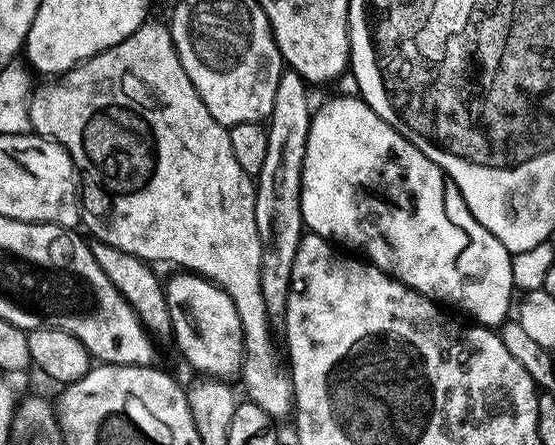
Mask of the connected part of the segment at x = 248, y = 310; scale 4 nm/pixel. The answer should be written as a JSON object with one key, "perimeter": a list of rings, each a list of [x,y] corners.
{"perimeter":[[[144,22],[144,24],[142,24],[142,26],[141,26],[141,27],[139,27],[139,29],[137,29],[137,30],[136,30],[136,31],[135,31],[135,32],[134,32],[134,33],[133,33],[133,34],[129,34],[129,38],[125,38],[125,39],[124,39],[124,40],[122,40],[122,41],[121,41],[121,42],[117,42],[117,46],[109,46],[109,47],[108,47],[108,48],[106,48],[106,49],[105,49],[105,50],[104,50],[104,51],[103,51],[103,52],[99,52],[99,53],[98,53],[98,54],[97,54],[97,55],[95,55],[95,56],[90,56],[90,58],[88,58],[88,59],[87,59],[87,60],[84,60],[84,61],[83,61],[83,63],[82,63],[82,64],[77,64],[77,65],[75,65],[75,67],[73,67],[73,68],[70,68],[70,70],[69,70],[69,71],[68,71],[68,72],[65,72],[65,73],[62,73],[62,75],[60,75],[60,76],[59,76],[59,77],[58,77],[58,79],[56,79],[56,80],[59,80],[59,81],[57,81],[57,82],[56,82],[56,84],[51,84],[51,85],[49,85],[49,86],[48,86],[48,88],[43,88],[43,89],[41,89],[41,90],[40,90],[40,92],[39,92],[39,89],[38,89],[38,91],[36,91],[36,92],[35,92],[35,93],[34,93],[34,95],[32,95],[32,97],[31,97],[31,127],[32,127],[32,129],[33,129],[33,132],[34,132],[34,135],[37,135],[37,136],[45,136],[45,137],[47,137],[47,139],[49,139],[49,140],[53,140],[53,141],[55,141],[55,143],[57,143],[57,144],[59,144],[59,145],[61,145],[61,146],[62,146],[62,147],[63,147],[63,149],[65,149],[65,150],[66,150],[66,152],[67,152],[67,153],[68,153],[68,154],[70,154],[70,156],[71,156],[71,160],[72,160],[72,161],[73,161],[73,163],[74,163],[74,164],[75,164],[75,171],[76,171],[76,173],[77,173],[77,180],[78,180],[78,183],[79,183],[79,184],[80,184],[80,185],[81,185],[81,224],[82,224],[82,227],[84,227],[84,226],[85,226],[85,227],[87,227],[87,228],[88,228],[88,230],[89,230],[89,231],[91,231],[91,232],[92,232],[92,233],[91,233],[91,234],[90,234],[90,235],[91,235],[91,236],[92,236],[92,237],[94,237],[94,239],[97,239],[97,240],[100,240],[100,241],[101,241],[101,242],[102,242],[102,244],[108,244],[108,245],[109,245],[109,247],[111,247],[111,248],[116,248],[116,249],[117,249],[117,250],[121,250],[121,251],[122,251],[122,252],[128,252],[128,253],[129,253],[129,254],[130,254],[130,256],[137,256],[137,257],[139,257],[139,259],[141,259],[141,260],[145,260],[145,261],[148,261],[148,262],[156,262],[156,261],[155,261],[155,260],[164,260],[164,262],[165,262],[165,263],[167,263],[167,264],[179,264],[179,265],[175,265],[175,266],[178,266],[178,267],[179,267],[179,268],[180,268],[180,269],[183,269],[183,270],[190,270],[190,271],[191,271],[191,272],[192,272],[192,273],[195,273],[195,274],[198,274],[198,275],[200,275],[200,276],[202,276],[202,277],[203,277],[203,279],[204,279],[204,280],[209,280],[209,281],[211,281],[211,283],[213,283],[213,284],[215,284],[215,285],[217,285],[217,286],[218,286],[218,287],[219,287],[219,288],[223,288],[223,289],[224,289],[224,290],[225,290],[225,294],[229,294],[229,298],[230,298],[230,299],[231,299],[231,301],[232,301],[232,302],[233,302],[233,306],[237,306],[237,314],[238,314],[238,315],[239,315],[239,317],[240,317],[240,318],[241,318],[241,322],[242,322],[242,323],[243,323],[243,351],[244,351],[244,353],[243,353],[243,366],[242,366],[242,369],[241,369],[241,377],[242,377],[242,376],[243,376],[243,388],[244,388],[244,390],[245,390],[245,391],[247,391],[247,396],[246,396],[246,399],[247,399],[247,400],[248,400],[248,401],[250,401],[250,403],[253,403],[253,404],[256,404],[256,405],[257,405],[257,406],[261,406],[261,410],[265,410],[265,414],[269,414],[269,415],[270,415],[270,416],[271,416],[271,419],[272,419],[272,421],[275,421],[275,422],[280,422],[280,421],[279,421],[279,420],[283,420],[283,419],[285,419],[285,418],[286,418],[286,416],[287,416],[287,419],[288,419],[288,417],[290,417],[290,416],[291,416],[291,415],[292,415],[292,412],[293,412],[293,405],[294,405],[294,402],[295,402],[295,387],[294,387],[294,386],[293,386],[293,385],[291,385],[291,378],[290,378],[290,375],[289,375],[289,372],[288,372],[288,369],[287,369],[287,368],[286,368],[286,367],[285,367],[285,360],[284,360],[284,357],[283,357],[283,356],[282,356],[282,355],[281,355],[281,352],[280,352],[280,356],[281,356],[281,357],[279,357],[279,352],[278,352],[278,350],[277,350],[277,349],[275,349],[275,340],[274,340],[274,338],[273,338],[273,337],[271,337],[271,327],[273,327],[273,321],[272,321],[272,319],[271,319],[271,317],[270,317],[270,316],[268,316],[268,315],[267,315],[267,307],[266,307],[266,306],[265,306],[265,298],[264,298],[264,297],[263,297],[263,295],[262,295],[262,294],[261,294],[261,270],[262,270],[262,246],[261,246],[261,238],[260,238],[260,237],[259,237],[259,236],[258,236],[258,230],[257,230],[257,214],[256,214],[256,213],[255,213],[255,194],[256,194],[256,181],[255,181],[255,180],[254,180],[254,179],[252,179],[252,177],[250,177],[250,176],[247,176],[247,175],[246,175],[246,174],[245,174],[245,170],[241,170],[241,166],[240,166],[240,165],[238,165],[238,163],[237,163],[237,158],[233,158],[233,148],[232,148],[232,147],[231,147],[231,146],[229,146],[229,131],[228,131],[228,129],[227,129],[227,128],[226,128],[226,127],[225,127],[225,125],[224,125],[224,124],[222,124],[222,123],[221,123],[221,122],[217,122],[217,121],[216,121],[216,120],[215,120],[215,119],[214,119],[214,118],[213,118],[213,114],[209,114],[209,110],[208,110],[208,109],[207,109],[207,107],[206,107],[206,106],[205,106],[205,102],[201,102],[201,98],[200,98],[200,97],[199,97],[199,95],[198,95],[198,94],[197,94],[197,90],[196,90],[196,89],[195,89],[195,87],[194,87],[194,86],[193,86],[193,82],[189,82],[189,74],[185,74],[185,66],[181,66],[181,58],[180,58],[180,57],[179,57],[179,55],[178,55],[178,54],[177,54],[177,50],[176,50],[176,49],[175,49],[175,43],[174,43],[174,42],[173,42],[173,38],[172,38],[172,37],[171,37],[171,29],[170,29],[170,27],[168,27],[168,25],[167,25],[167,24],[166,24],[166,23],[163,23],[163,24],[151,24],[151,23],[152,23],[152,22]]]}

